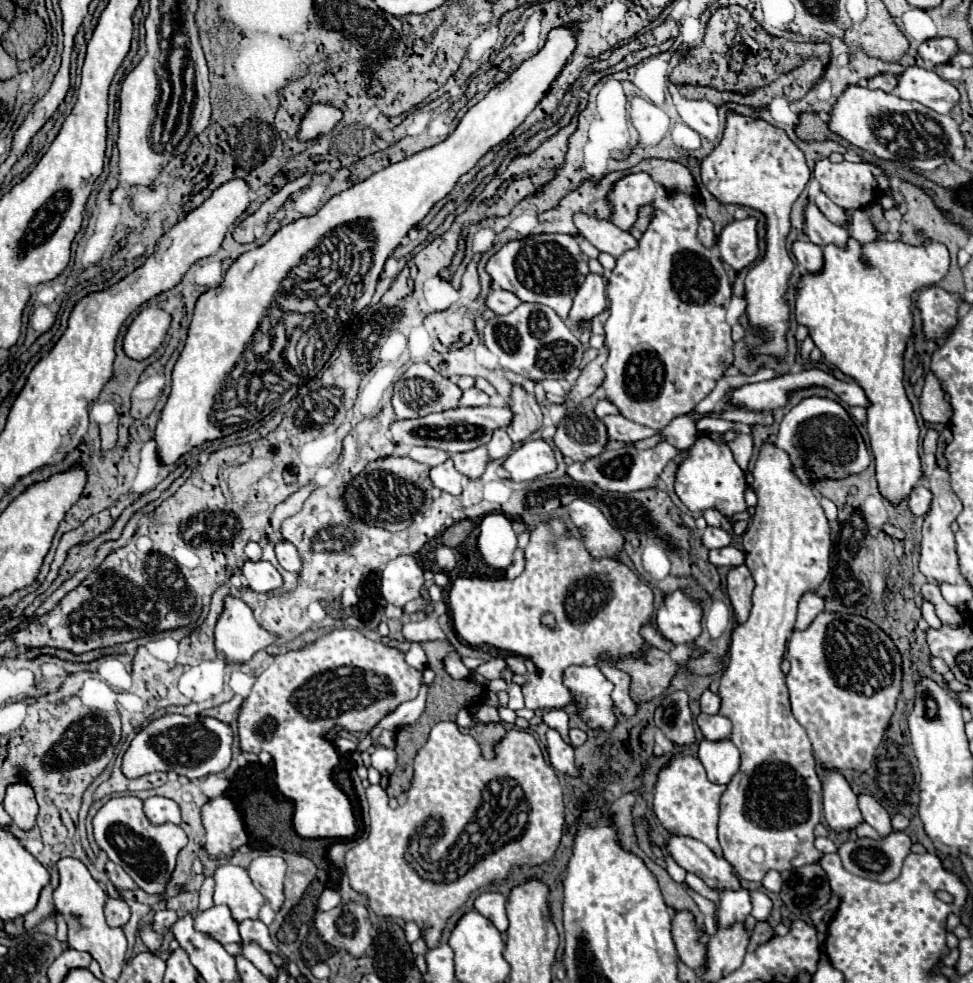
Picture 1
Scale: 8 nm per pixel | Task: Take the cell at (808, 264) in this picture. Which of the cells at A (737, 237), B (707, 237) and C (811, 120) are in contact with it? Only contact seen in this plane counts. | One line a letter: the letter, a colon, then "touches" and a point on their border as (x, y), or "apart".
A: apart
B: apart
C: apart

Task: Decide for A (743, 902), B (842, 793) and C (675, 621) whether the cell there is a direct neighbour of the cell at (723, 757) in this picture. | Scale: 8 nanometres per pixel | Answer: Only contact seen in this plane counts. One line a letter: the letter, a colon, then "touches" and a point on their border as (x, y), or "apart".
A: apart
B: apart
C: apart

